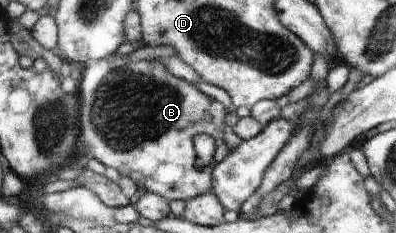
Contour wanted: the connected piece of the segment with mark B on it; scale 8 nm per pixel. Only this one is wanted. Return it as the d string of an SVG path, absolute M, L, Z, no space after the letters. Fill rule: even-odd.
M117 55L111 58L104 58L103 60L94 61L91 60L89 63L84 65L85 70L83 71L83 77L81 77L78 83L78 92L81 97L81 142L84 147L89 149L93 153L94 159L101 162L106 168L115 169L120 176L130 177L137 185L143 185L147 192L151 194L155 193L160 197L163 197L167 202L172 200L183 200L187 202L188 200L193 200L195 197L201 196L202 194L212 192L215 187L215 183L212 179L212 174L215 169L223 163L235 150L231 150L228 144L225 142L225 117L227 117L227 111L221 103L217 103L215 99L211 99L201 93L197 89L196 85L192 85L191 82L182 81L180 78L174 77L167 67L159 59L151 61L133 61L128 55L117 57ZM205 133L206 135L211 135L215 139L215 144L217 151L215 151L215 157L213 157L213 162L207 165L200 165L197 167L197 155L195 155L194 138L197 135Z

